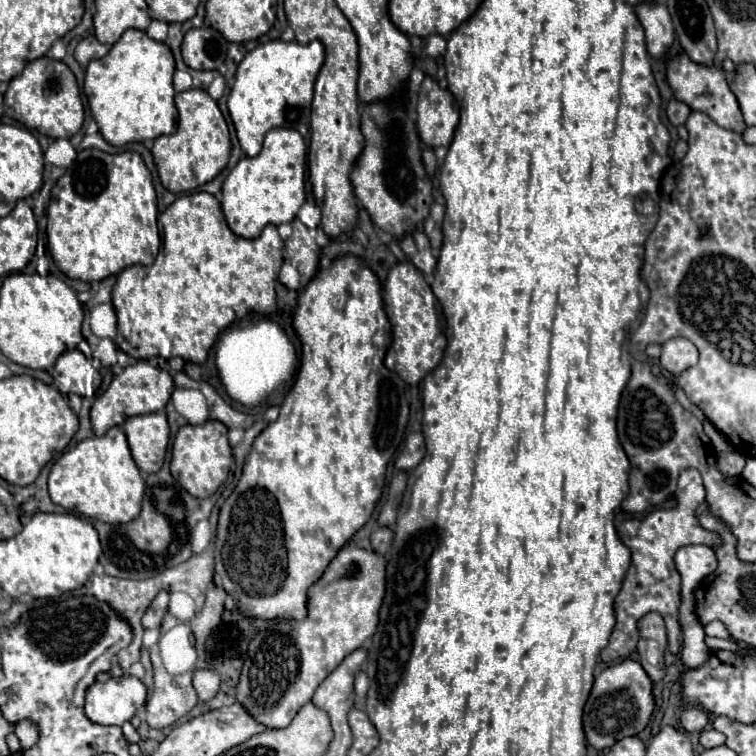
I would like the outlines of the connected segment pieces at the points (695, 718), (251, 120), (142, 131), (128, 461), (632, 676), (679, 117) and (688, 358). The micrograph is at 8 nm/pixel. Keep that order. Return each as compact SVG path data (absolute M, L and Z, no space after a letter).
M687 707L683 713L681 713L681 725L685 727L685 731L691 731L691 733L701 733L709 723L709 717L705 711L701 711L699 707Z
M269 41L259 45L237 67L235 85L229 93L229 115L235 125L239 145L245 155L253 157L261 151L261 143L267 131L275 127L299 129L309 123L313 85L317 73L325 61L325 47L321 41L307 45L295 41Z
M127 29L103 59L91 61L83 89L103 139L111 145L125 145L173 133L177 127L173 73L175 59L169 45L149 39L139 29Z
M121 427L109 429L103 437L83 439L71 451L65 451L49 473L49 495L55 505L103 523L129 523L139 517L143 493L145 479L131 457Z
M623 659L603 669L595 679L595 685L591 689L591 695L585 705L585 715L583 715L583 727L585 727L589 745L595 747L597 751L603 751L603 749L609 749L613 743L617 743L619 739L637 735L639 731L643 731L653 713L651 687L653 683L649 681L641 663L633 659Z
M671 101L671 103L669 103L669 107L667 107L667 119L669 119L669 123L671 123L671 125L675 125L675 127L683 125L689 113L691 113L689 105L679 103L679 101Z
M675 337L675 339L669 339L667 343L663 343L659 363L671 375L679 375L681 371L693 367L697 363L697 357L699 357L697 347L689 339Z

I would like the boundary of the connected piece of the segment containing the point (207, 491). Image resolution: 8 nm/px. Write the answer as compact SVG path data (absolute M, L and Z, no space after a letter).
M205 421L201 425L185 425L173 441L171 475L195 497L211 497L227 479L233 461L233 451L227 439L227 427L221 421Z

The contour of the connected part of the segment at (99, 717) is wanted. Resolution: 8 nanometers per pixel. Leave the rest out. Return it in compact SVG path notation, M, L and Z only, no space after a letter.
M111 677L107 683L99 683L95 681L85 695L85 715L99 725L123 725L125 721L129 721L137 709L145 703L147 697L147 689L145 685L135 679L135 677Z

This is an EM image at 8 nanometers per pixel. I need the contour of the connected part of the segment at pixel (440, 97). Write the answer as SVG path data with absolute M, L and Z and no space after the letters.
M425 77L417 95L417 131L425 145L449 145L459 123L459 111L449 89L441 89L431 77Z

